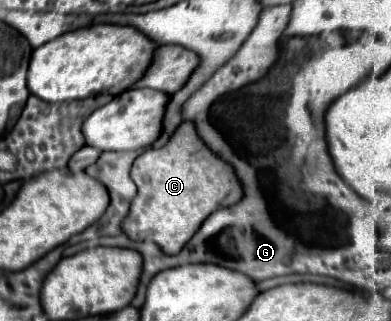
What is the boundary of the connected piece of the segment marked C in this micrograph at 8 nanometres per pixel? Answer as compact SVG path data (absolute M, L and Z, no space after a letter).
M188 121L180 123L164 147L146 149L138 155L130 177L138 193L130 201L130 211L120 227L128 239L152 241L166 255L176 255L212 211L230 207L242 199L242 189L232 167L198 139L194 125Z

